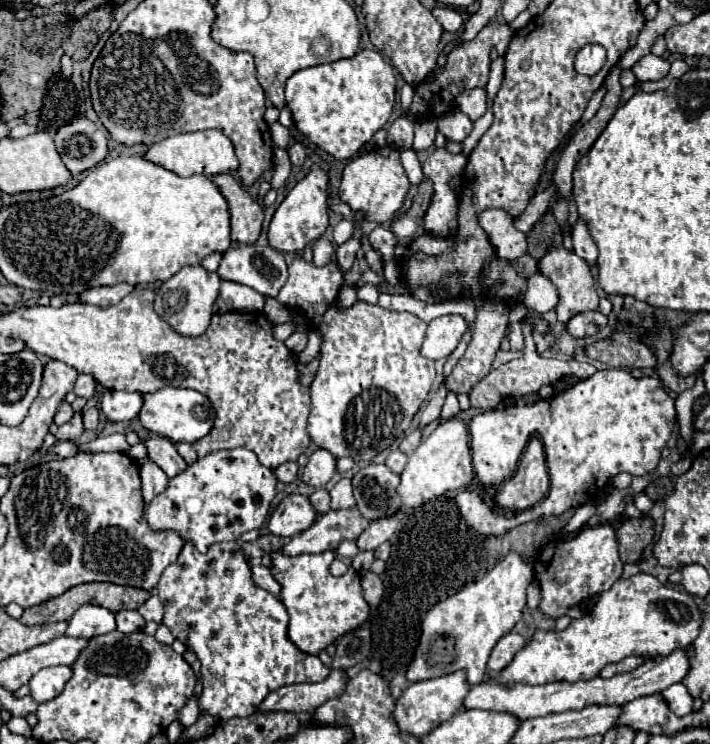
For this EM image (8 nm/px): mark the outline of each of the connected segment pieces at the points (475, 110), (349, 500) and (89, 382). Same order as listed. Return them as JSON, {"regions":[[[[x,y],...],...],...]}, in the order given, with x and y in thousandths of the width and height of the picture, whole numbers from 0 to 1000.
{"regions":[[[[666,118],[655,121],[644,129],[644,145],[658,153],[663,161],[672,161],[686,148],[686,121],[683,118]]],[[[480,642],[469,656],[466,656],[466,683],[469,685],[480,685],[480,683],[497,683],[500,680],[500,669],[497,669],[497,653],[494,653],[494,642]]],[[[111,503],[111,508],[108,508],[108,513],[106,513],[106,530],[108,532],[117,532],[117,535],[128,535],[131,530],[134,530],[134,519],[137,519],[137,513],[134,513],[134,508],[128,505],[128,503]]]]}

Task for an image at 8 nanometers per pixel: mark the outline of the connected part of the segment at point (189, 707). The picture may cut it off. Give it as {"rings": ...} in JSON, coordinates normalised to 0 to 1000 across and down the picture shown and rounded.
{"rings":[[[272,935],[272,938],[261,946],[258,957],[252,960],[252,970],[255,970],[258,976],[269,976],[269,973],[277,970],[277,962],[280,962],[280,949],[277,949],[277,938]]]}

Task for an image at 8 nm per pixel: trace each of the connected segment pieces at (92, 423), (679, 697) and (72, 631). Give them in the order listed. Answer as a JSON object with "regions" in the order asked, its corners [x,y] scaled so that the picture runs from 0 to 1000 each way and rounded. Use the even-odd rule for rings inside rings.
{"regions":[[[[134,546],[120,548],[117,551],[117,567],[120,567],[120,578],[134,578],[139,570],[139,551]]],[[[954,917],[954,919],[945,919],[942,925],[937,925],[934,938],[945,946],[945,954],[954,962],[965,962],[968,957],[976,954],[976,935],[970,933],[970,927],[962,917]]],[[[117,812],[97,833],[94,855],[131,858],[162,847],[162,825],[137,812]]]]}

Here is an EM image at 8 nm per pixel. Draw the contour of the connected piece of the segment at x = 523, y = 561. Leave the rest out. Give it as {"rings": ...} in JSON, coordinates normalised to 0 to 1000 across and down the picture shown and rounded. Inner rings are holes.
{"rings":[[[717,742],[683,777],[613,812],[596,833],[590,868],[585,874],[579,898],[573,901],[573,911],[579,917],[590,917],[655,898],[661,919],[677,919],[686,906],[686,884],[694,868],[734,833],[737,817],[742,812],[739,790],[751,774],[751,755],[728,742]]]}

